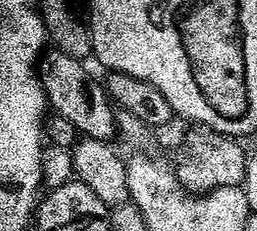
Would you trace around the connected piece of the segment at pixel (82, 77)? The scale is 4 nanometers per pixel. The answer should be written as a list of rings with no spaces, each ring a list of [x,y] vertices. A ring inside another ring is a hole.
[[[58,51],[42,54],[37,72],[43,83],[43,92],[47,95],[48,106],[52,110],[56,109],[73,128],[80,129],[83,137],[111,141],[117,133],[116,110],[100,78],[98,81],[83,65],[86,64],[80,58]]]

